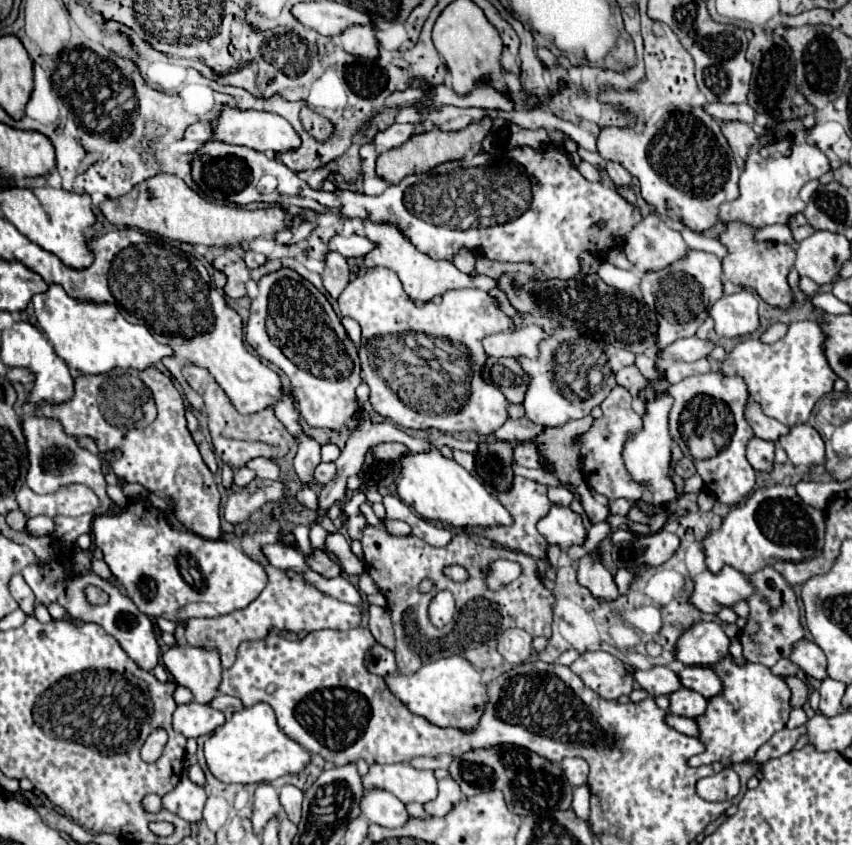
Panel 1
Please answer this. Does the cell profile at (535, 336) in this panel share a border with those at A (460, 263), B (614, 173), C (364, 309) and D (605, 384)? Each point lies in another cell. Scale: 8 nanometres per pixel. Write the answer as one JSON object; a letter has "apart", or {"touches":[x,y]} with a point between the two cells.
{"A":"apart","B":"apart","C":{"touches":[492,334]},"D":{"touches":[538,350]}}

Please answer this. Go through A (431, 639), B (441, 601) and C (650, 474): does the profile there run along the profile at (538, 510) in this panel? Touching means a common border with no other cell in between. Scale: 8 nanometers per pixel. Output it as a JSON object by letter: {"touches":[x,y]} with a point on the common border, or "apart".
{"A":{"touches":[512,550]},"B":"apart","C":"apart"}

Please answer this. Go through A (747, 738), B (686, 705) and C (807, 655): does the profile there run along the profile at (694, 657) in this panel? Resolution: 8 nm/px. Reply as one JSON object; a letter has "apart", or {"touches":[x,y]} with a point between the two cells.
{"A":{"touches":[720,660]},"B":"apart","C":"apart"}

